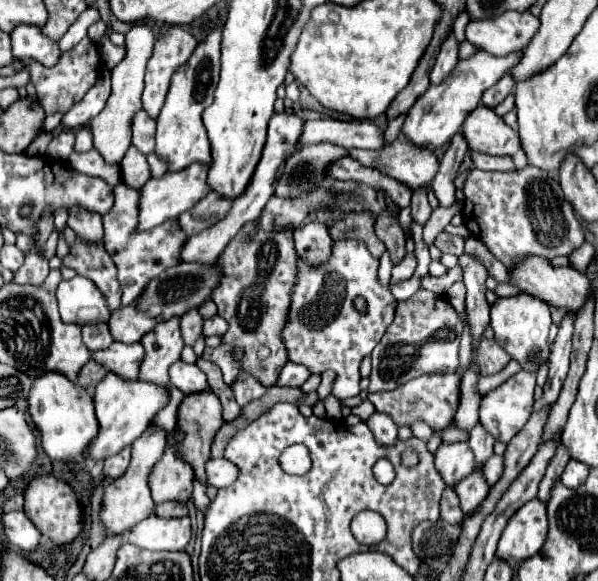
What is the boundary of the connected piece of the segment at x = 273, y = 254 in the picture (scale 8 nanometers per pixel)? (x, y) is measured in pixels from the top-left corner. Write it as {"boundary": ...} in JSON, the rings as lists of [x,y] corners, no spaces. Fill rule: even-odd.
{"boundary":[[[251,222],[237,234],[237,238],[233,238],[233,242],[229,242],[217,264],[223,268],[223,278],[211,300],[217,304],[219,316],[229,322],[229,330],[223,336],[221,346],[205,348],[203,358],[221,368],[227,384],[237,382],[241,370],[269,388],[277,384],[281,366],[289,362],[289,352],[281,342],[281,328],[287,322],[291,292],[297,282],[291,230],[265,232]],[[237,348],[243,352],[239,360],[235,358]]]}

